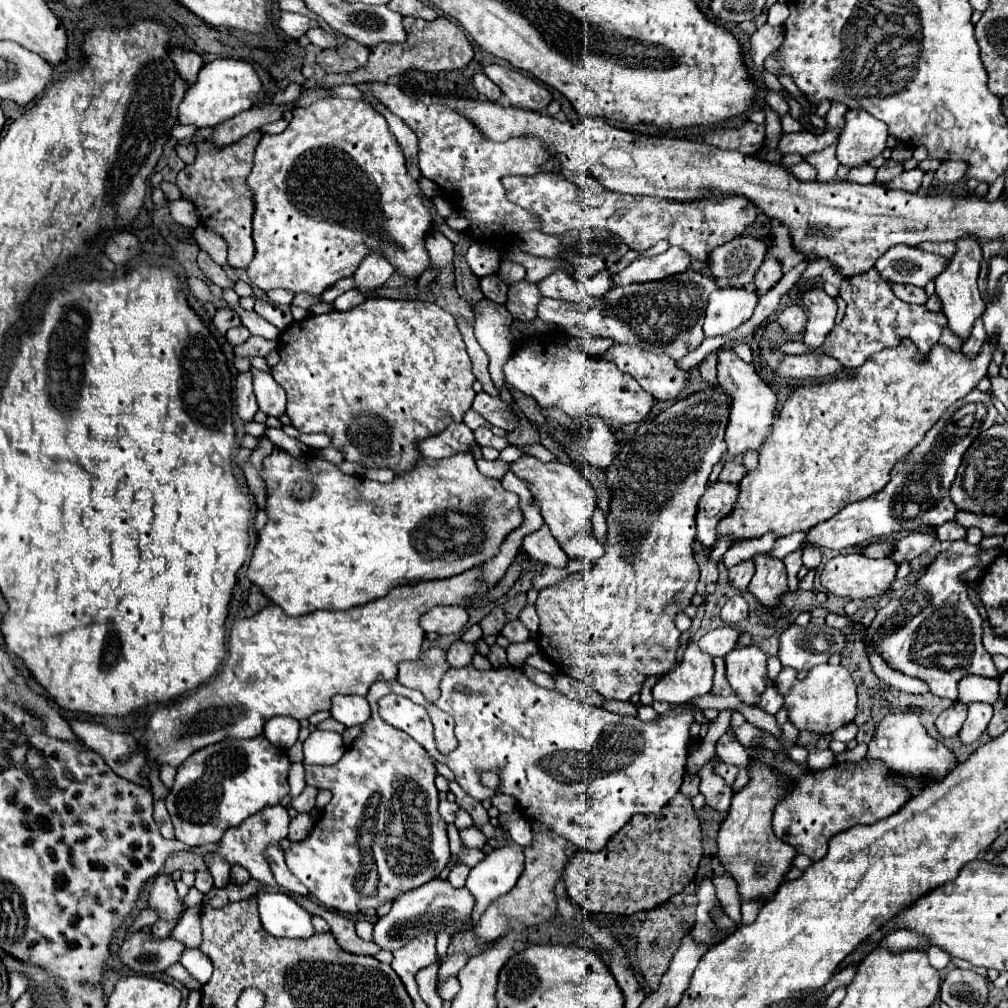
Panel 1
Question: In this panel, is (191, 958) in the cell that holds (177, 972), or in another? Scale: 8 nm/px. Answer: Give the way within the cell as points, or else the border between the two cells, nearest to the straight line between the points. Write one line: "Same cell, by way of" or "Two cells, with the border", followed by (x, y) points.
Two cells, with the border (179, 962), (191, 975), (191, 978), (203, 986)

